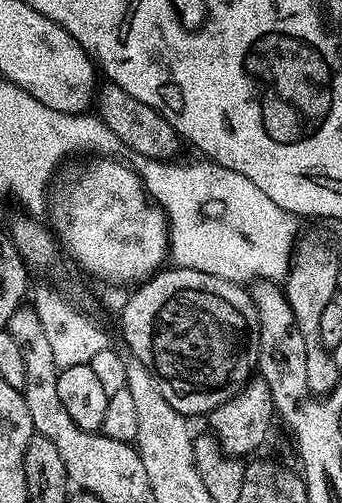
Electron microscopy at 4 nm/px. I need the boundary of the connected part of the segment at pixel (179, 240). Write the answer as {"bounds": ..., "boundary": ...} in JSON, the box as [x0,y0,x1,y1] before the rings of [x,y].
{"bounds":[135,157,295,285],"boundary":[[[141,157],[136,162],[135,170],[141,176],[146,193],[164,211],[169,221],[168,258],[173,259],[176,266],[199,269],[203,273],[211,273],[220,279],[242,285],[250,281],[281,281],[288,275],[291,260],[287,253],[294,253],[295,243],[287,243],[281,237],[281,225],[271,219],[275,213],[275,201],[271,201],[271,197],[267,197],[259,185],[251,185],[243,173],[235,173],[235,169],[227,169],[212,161],[177,163]]]}

